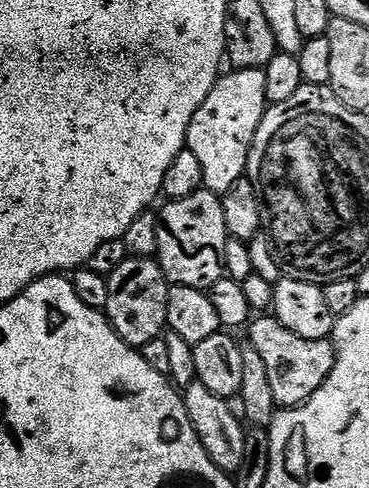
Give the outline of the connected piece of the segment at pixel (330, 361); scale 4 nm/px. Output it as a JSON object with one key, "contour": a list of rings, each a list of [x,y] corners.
{"contour":[[[274,317],[253,318],[247,331],[250,344],[258,351],[263,364],[266,365],[277,408],[291,409],[301,406],[321,387],[326,377],[330,377],[330,369],[334,369],[336,346],[332,344],[331,338],[306,341],[306,337],[290,333],[290,329],[283,327]]]}

